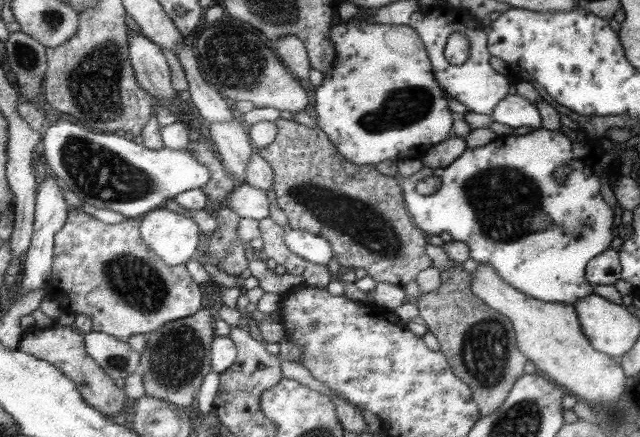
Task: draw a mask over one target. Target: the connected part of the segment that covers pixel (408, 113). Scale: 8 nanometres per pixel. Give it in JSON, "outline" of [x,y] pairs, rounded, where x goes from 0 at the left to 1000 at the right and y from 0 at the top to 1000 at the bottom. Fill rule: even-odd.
{"outline":[[[545,46],[527,55],[520,69],[520,105],[527,105],[523,156],[505,169],[505,192],[492,206],[492,261],[495,288],[523,325],[539,366],[552,375],[589,375],[598,366],[645,366],[658,362],[670,339],[689,330],[708,302],[705,256],[677,174],[677,151],[667,128],[658,78],[639,59],[617,55],[564,55]]]}

